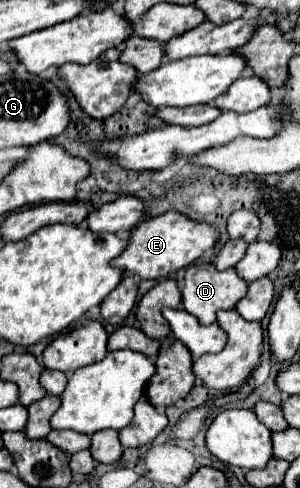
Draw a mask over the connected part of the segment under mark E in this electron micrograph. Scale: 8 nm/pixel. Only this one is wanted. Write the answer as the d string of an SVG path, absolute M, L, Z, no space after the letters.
M166 212L162 216L146 218L146 220L138 222L136 228L132 228L132 232L128 234L128 244L126 244L124 252L120 256L116 256L110 264L124 272L136 274L144 280L166 278L172 272L194 264L208 248L212 248L216 244L216 240L218 240L218 232L212 224L194 222L178 212Z

